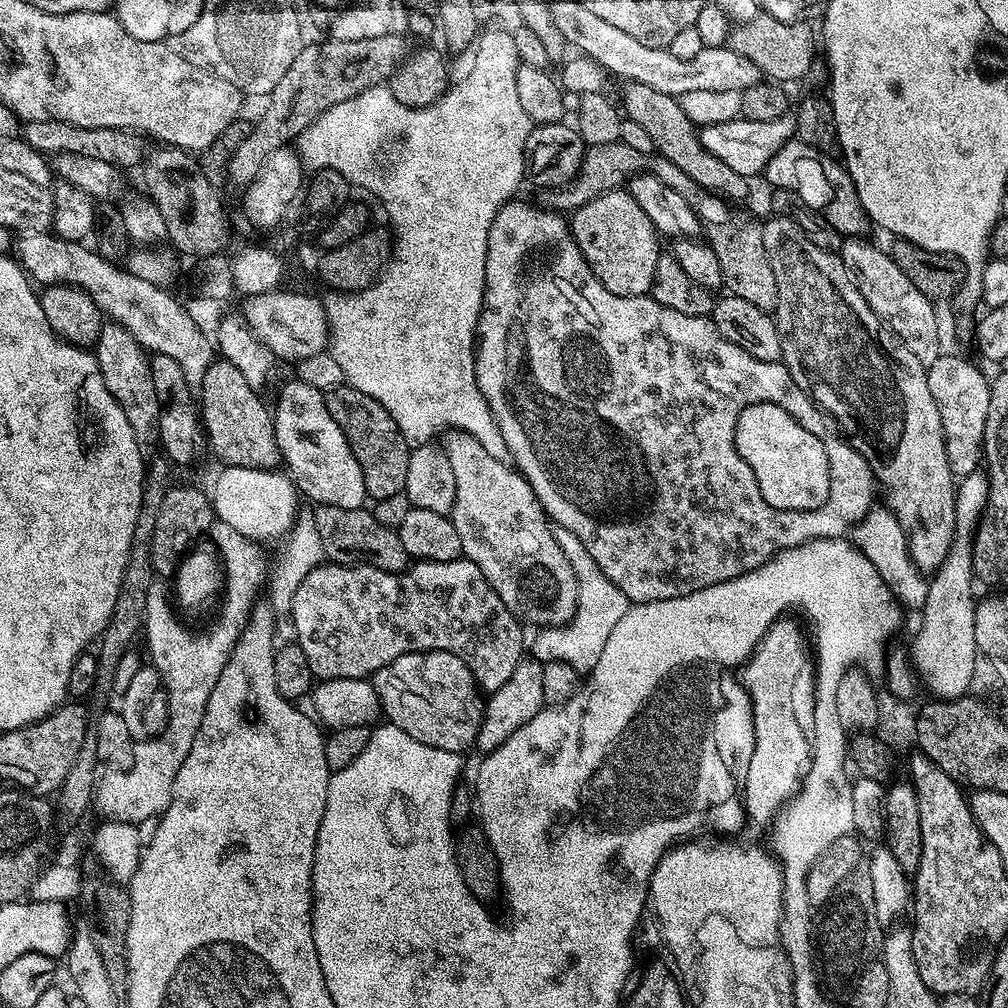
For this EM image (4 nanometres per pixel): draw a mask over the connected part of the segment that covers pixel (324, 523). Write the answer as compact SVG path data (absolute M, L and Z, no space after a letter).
M317 505L312 512L320 544L325 557L333 563L353 563L364 559L367 563L387 572L402 572L410 562L409 556L402 546L399 533L384 527L369 509L355 508L347 510L345 507Z

